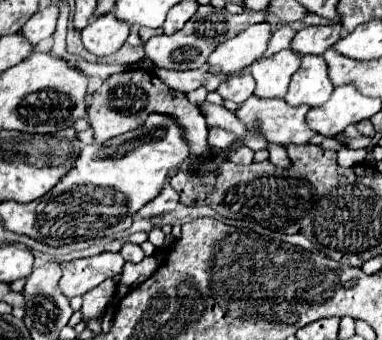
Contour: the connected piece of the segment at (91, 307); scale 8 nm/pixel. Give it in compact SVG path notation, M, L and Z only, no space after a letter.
M107 279L105 283L87 291L83 295L83 307L81 307L83 323L89 323L91 319L103 317L107 307L113 303L115 295L117 295L117 281L115 279Z

